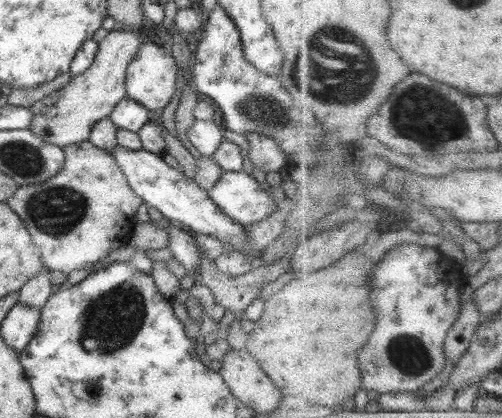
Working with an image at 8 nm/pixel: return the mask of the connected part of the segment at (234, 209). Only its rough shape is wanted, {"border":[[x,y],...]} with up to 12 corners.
{"border":[[222,171],[208,196],[244,226],[278,208],[244,171]]}

